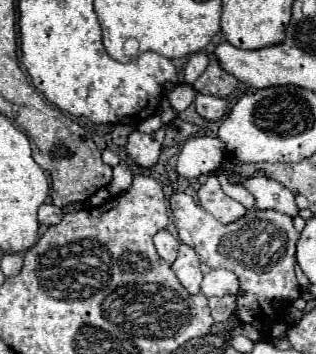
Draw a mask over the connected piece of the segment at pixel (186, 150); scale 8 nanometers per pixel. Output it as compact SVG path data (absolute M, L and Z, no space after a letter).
M203 135L189 139L177 157L177 173L181 177L211 175L225 155L225 143L219 137Z

